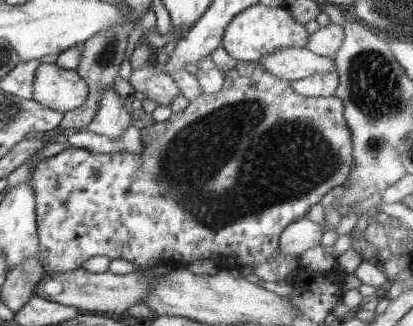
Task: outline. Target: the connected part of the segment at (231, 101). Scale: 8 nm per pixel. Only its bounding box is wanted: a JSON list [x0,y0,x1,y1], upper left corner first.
[30,61,353,281]

